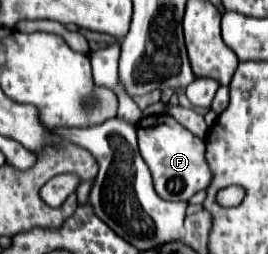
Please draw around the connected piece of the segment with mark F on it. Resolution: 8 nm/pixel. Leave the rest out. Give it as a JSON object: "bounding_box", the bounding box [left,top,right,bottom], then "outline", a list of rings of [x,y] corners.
{"bounding_box":[137,113,213,201],"outline":[[[161,113],[141,119],[137,127],[137,137],[141,157],[151,169],[155,191],[157,195],[161,195],[161,199],[167,201],[191,199],[197,191],[207,189],[209,183],[213,181],[213,173],[209,171],[209,165],[205,161],[205,141],[187,131],[171,115]]]}

